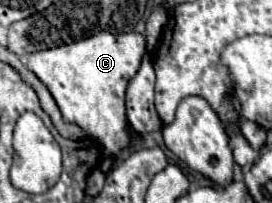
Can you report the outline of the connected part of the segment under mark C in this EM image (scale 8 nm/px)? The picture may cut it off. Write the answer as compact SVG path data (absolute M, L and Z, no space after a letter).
M99 32L79 42L63 44L51 50L29 54L27 68L49 88L63 120L77 124L89 138L93 138L101 152L115 156L139 138L131 136L125 118L125 90L129 80L137 74L145 54L145 34L109 34Z

